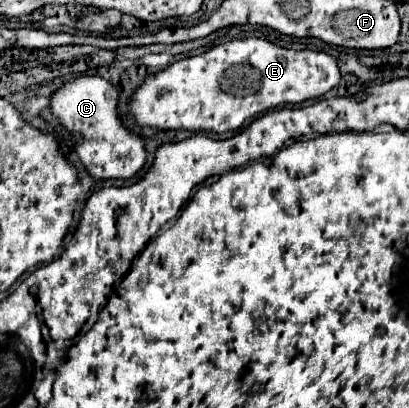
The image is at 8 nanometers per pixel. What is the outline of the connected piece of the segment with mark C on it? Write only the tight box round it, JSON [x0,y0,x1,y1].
[50,76,146,178]

